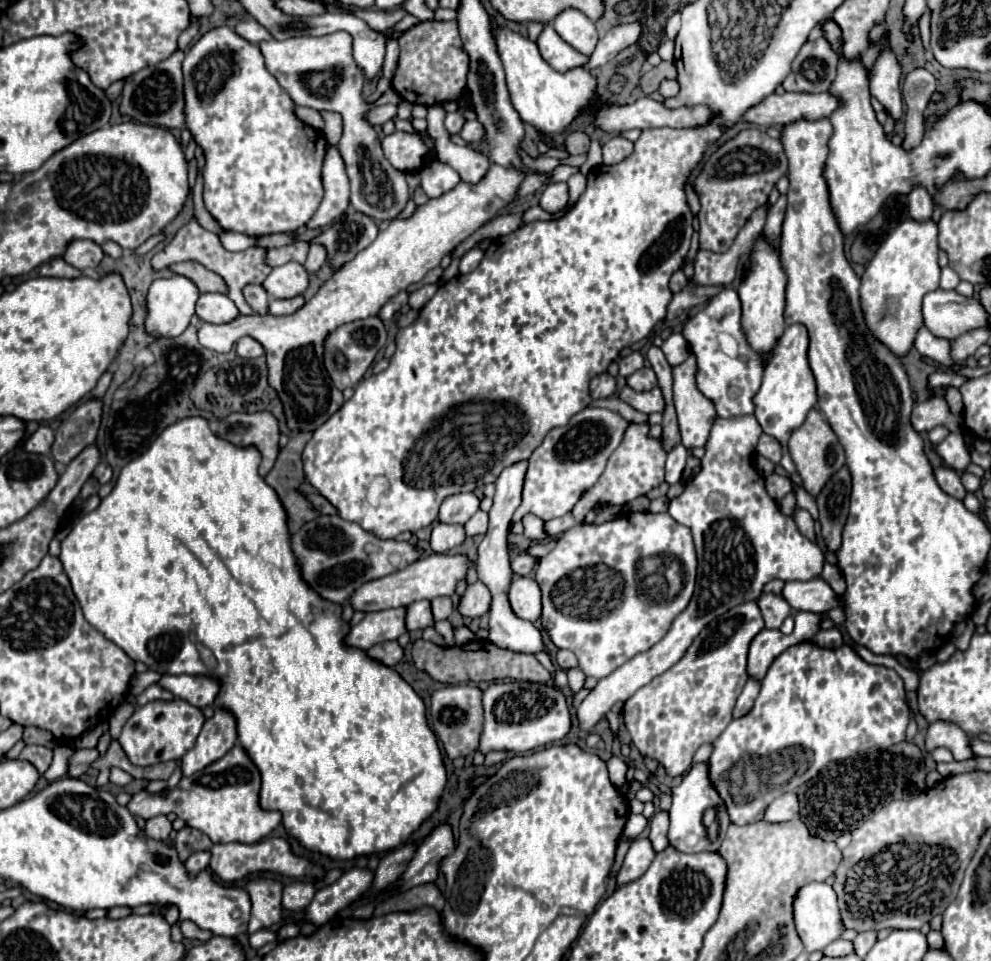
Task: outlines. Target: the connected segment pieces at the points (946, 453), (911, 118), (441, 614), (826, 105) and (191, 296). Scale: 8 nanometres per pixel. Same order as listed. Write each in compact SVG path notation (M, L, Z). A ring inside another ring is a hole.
M951 432L943 442L935 444L933 448L935 448L935 452L943 458L943 462L945 462L949 468L957 470L957 472L965 470L967 464L971 462L971 456L969 456L969 452L967 452L967 448L965 448L965 440L963 440L963 434L961 434L961 432L959 432L959 434Z
M915 68L911 74L905 76L901 84L901 94L907 104L907 138L903 144L903 148L907 150L921 142L921 134L925 130L923 112L935 88L937 88L937 80L925 68Z
M433 598L431 600L431 610L433 610L433 620L435 622L445 620L453 610L453 602L451 602L451 598Z
M785 92L771 94L761 104L747 110L747 122L761 126L787 126L797 120L823 120L829 118L839 108L839 98L831 92L803 94Z
M173 276L167 280L155 280L147 292L147 316L145 332L153 338L177 338L189 326L191 316L195 314L195 302L199 298L197 286L185 276Z

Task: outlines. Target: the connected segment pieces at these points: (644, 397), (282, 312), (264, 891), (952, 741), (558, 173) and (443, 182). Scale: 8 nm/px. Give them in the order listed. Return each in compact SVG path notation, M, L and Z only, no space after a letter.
M623 386L623 390L619 392L619 398L643 414L663 412L663 408L665 408L665 402L663 402L659 388L649 390L649 392L635 392L629 386Z
M295 296L295 298L289 298L289 300L271 300L269 312L273 316L289 316L289 314L297 312L303 304L305 304L303 296Z
M255 878L245 886L251 898L251 920L247 932L253 934L261 928L269 928L281 922L281 892L283 884L271 878Z
M933 722L927 732L927 750L935 750L937 746L945 746L953 752L957 762L963 762L973 756L969 748L969 738L955 726L955 722Z
M559 164L555 170L553 170L553 178L551 178L551 182L555 184L555 182L565 182L571 174L575 174L575 172L579 172L579 168L577 166L569 166L569 164Z
M429 162L427 166L421 168L421 186L427 192L429 198L439 198L447 190L453 190L461 178L451 166L441 164L441 162Z

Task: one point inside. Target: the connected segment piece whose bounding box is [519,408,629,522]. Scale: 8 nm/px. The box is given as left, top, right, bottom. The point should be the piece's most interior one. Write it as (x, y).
(569, 461)

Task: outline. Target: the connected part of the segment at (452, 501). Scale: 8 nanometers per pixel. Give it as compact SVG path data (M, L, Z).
M473 492L447 496L439 508L439 520L447 524L465 524L479 510L479 498Z

